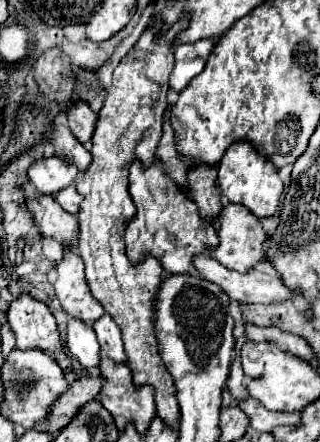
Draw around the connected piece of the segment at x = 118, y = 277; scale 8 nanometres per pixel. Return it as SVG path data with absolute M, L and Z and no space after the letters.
M177 21L159 41L155 41L159 27L145 29L137 45L119 61L113 71L113 81L107 89L103 107L97 113L95 133L91 137L93 161L83 173L83 179L75 181L75 187L83 195L83 203L77 213L81 229L77 251L85 261L87 283L93 297L105 307L105 311L109 311L121 329L127 367L135 377L145 377L139 381L153 385L157 415L171 425L177 425L179 405L175 399L173 379L157 353L157 339L151 323L155 287L163 279L161 263L153 255L147 255L139 265L133 265L125 255L123 233L127 219L135 213L135 205L127 191L129 165L135 157L139 157L143 165L150 165L156 159L157 143L161 139L161 115L167 107L167 79L173 69L171 45L173 37L181 29L185 29L185 21Z

